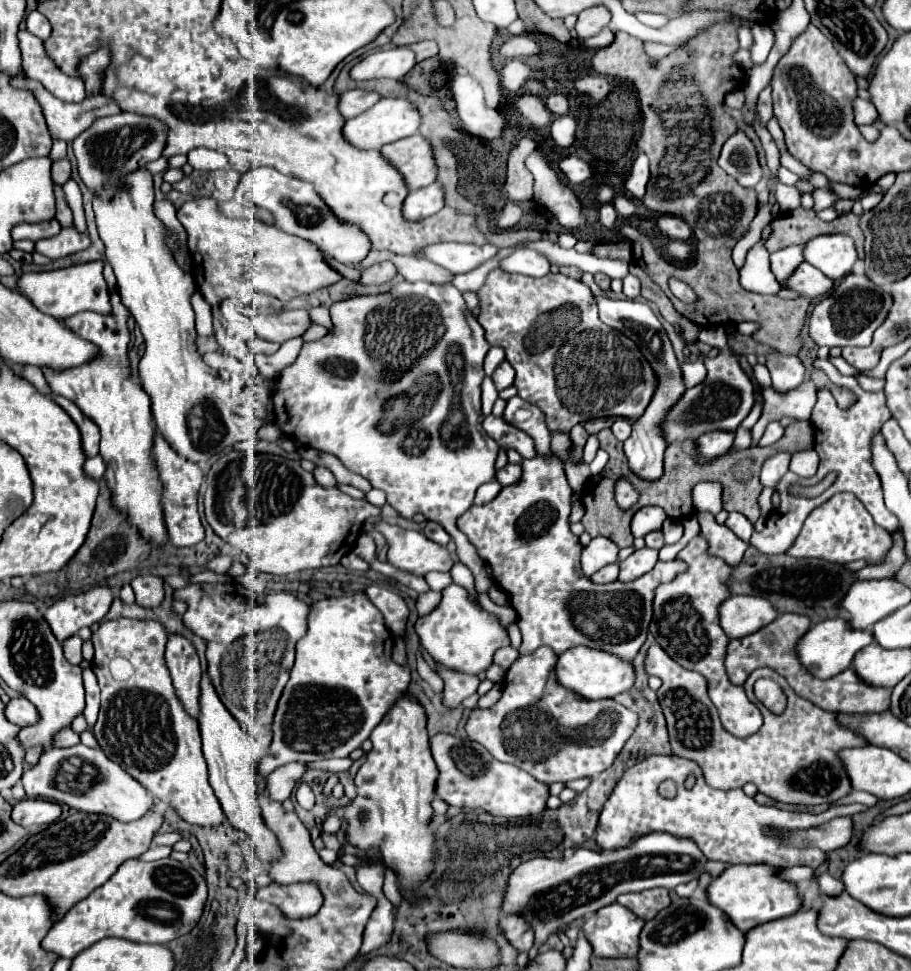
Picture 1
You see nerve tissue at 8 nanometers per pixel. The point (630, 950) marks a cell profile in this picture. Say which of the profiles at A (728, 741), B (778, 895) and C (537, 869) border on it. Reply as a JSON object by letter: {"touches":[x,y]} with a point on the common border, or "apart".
{"A":"apart","B":"apart","C":{"touches":[598,909]}}

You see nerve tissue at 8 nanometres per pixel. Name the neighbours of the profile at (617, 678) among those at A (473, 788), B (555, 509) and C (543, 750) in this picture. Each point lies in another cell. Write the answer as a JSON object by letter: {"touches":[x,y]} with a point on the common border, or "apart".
{"A":"apart","B":{"touches":[597,649]},"C":{"touches":[573,691]}}

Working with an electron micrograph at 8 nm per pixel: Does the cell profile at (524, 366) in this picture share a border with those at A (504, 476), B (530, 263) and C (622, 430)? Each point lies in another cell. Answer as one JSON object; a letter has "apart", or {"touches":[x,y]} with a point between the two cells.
{"A":"apart","B":{"touches":[521,273]},"C":{"touches":[625,417]}}

